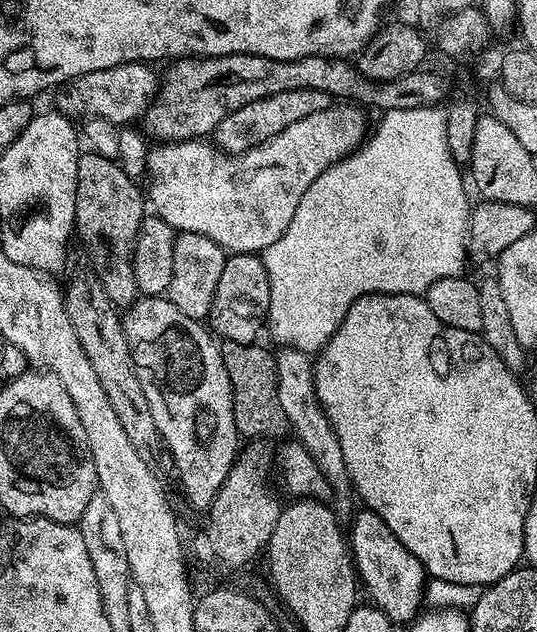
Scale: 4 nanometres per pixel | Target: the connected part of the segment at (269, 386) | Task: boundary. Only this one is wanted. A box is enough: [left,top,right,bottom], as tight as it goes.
[220,341,291,439]

